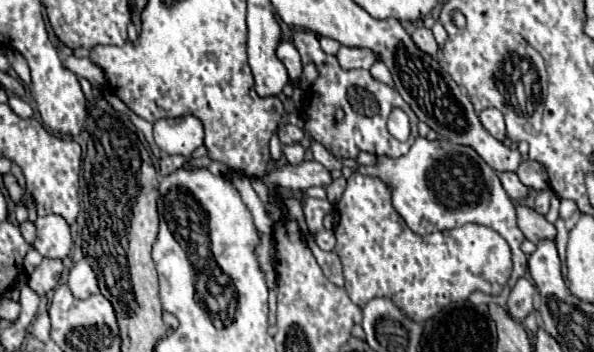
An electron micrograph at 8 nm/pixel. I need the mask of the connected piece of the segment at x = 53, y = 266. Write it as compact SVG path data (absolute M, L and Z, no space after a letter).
M45 257L45 259L35 267L35 271L29 275L29 287L31 287L37 295L47 295L47 291L51 291L51 289L55 289L55 287L59 285L61 271L63 271L63 261Z

